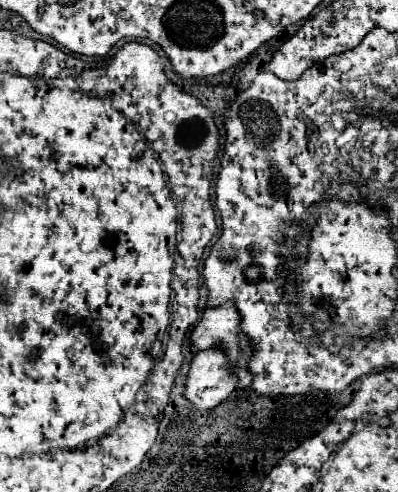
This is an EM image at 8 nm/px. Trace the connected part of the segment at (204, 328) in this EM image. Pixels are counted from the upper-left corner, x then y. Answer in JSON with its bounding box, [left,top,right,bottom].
[192,301,254,387]

